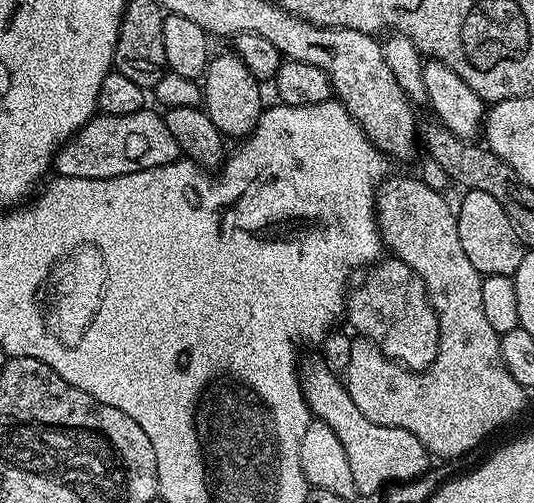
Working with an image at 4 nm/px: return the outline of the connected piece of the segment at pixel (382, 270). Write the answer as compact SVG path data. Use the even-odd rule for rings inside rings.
M395 256L385 257L364 276L346 295L346 322L357 330L355 333L359 337L373 342L404 369L413 372L428 370L438 356L440 325L422 276Z

